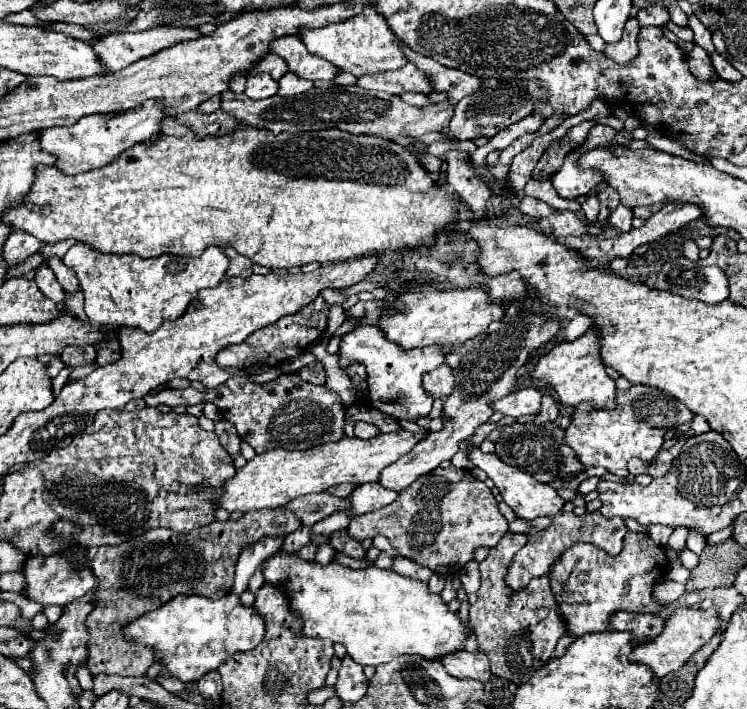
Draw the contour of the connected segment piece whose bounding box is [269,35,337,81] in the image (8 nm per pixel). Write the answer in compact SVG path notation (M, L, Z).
M287 35L287 37L275 39L269 45L269 51L283 57L289 65L289 71L297 73L303 79L311 79L311 81L325 79L325 81L329 81L337 73L333 63L325 63L323 59L309 55L309 51L305 51L305 45L301 43L301 39L297 39L297 35Z

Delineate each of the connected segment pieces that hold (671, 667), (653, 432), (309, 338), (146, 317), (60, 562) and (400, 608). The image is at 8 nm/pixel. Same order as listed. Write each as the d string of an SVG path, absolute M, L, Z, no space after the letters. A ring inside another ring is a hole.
M679 605L667 615L667 619L663 623L663 631L655 639L647 639L647 641L635 645L629 659L647 665L657 677L663 677L663 675L679 669L685 663L685 659L689 659L689 655L699 651L719 631L719 625L721 625L721 621L717 619L715 609L705 611L699 607Z
M633 385L629 389L617 389L617 405L609 411L593 411L589 405L575 407L571 425L565 429L565 445L573 447L577 461L583 469L603 467L613 475L629 477L627 461L639 457L653 461L663 447L665 431L679 427L693 419L693 413L675 397L645 385Z
M317 297L317 299L313 299L313 303L301 307L301 311L287 315L285 319L279 319L277 323L265 325L261 331L257 331L257 335L249 335L249 339L245 339L245 343L225 347L217 354L215 362L221 367L237 369L245 369L247 363L275 367L275 365L283 363L285 359L291 359L295 355L303 353L315 339L319 339L327 329L327 317L329 317L329 305L325 303L325 299Z
M85 243L73 245L67 251L67 255L63 257L63 263L69 269L73 269L79 279L79 285L85 293L85 313L87 313L91 325L99 327L99 323L101 323L107 327L121 327L121 325L137 327L145 333L155 331L167 319L181 317L185 307L197 297L197 291L203 287L215 287L217 283L221 283L227 267L229 267L229 259L221 247L207 247L201 253L201 257L193 257L193 259L177 257L171 253L143 259L139 255L107 255L107 253L95 251L91 245L85 245Z
M35 555L31 559L25 561L23 569L21 569L23 577L27 579L25 583L25 589L21 591L23 597L35 601L35 603L41 603L43 607L47 605L65 605L65 603L71 603L73 599L79 599L81 595L85 595L89 589L95 587L95 577L85 569L85 571L75 571L67 559L63 557L57 557L57 555L49 555L49 557L41 557L41 555Z
M277 551L275 555L263 561L263 577L267 583L283 589L289 599L291 613L297 615L303 623L301 631L307 637L329 639L341 643L347 649L347 655L359 665L381 665L399 655L419 655L423 659L439 659L445 653L453 653L465 647L465 625L451 613L439 595L429 593L427 583L401 577L395 571L367 567L351 569L339 563L319 565L317 561L305 561L297 553Z

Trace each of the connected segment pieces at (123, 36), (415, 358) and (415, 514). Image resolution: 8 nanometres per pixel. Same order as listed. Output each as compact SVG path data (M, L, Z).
M165 25L153 27L153 31L145 33L113 33L91 43L91 47L93 51L97 51L97 59L105 73L113 73L121 71L137 59L153 55L155 51L173 47L187 39L197 39L201 35L203 33L197 27Z
M357 327L351 333L347 333L339 343L339 365L343 371L347 371L349 365L363 365L365 367L365 381L367 381L367 399L365 403L373 409L379 409L385 415L391 415L393 419L401 421L407 419L411 423L417 423L417 419L427 417L433 405L433 397L425 391L421 379L427 371L439 367L445 357L439 347L425 347L425 349L409 349L401 351L395 343L381 337L381 331L377 327Z
M451 465L419 475L409 487L399 491L399 497L393 503L373 513L353 517L347 531L357 541L385 535L403 557L429 567L439 575L453 575L473 559L477 547L497 545L507 529L509 523L499 513L491 489L477 481L471 471Z

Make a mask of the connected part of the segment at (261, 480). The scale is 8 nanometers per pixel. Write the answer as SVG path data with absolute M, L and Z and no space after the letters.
M401 431L401 433L385 433L367 441L345 435L337 443L325 443L321 447L313 447L307 451L287 451L287 449L265 451L261 455L255 455L255 459L247 461L247 465L243 465L241 469L237 469L235 477L225 481L221 493L209 485L195 485L193 493L213 495L211 499L213 507L225 509L229 513L233 511L247 513L255 509L283 507L301 495L321 493L339 483L361 485L361 483L379 481L381 471L389 463L395 463L401 455L409 453L423 439L423 435L425 433Z

